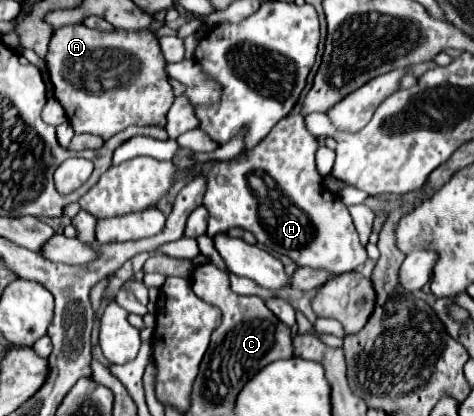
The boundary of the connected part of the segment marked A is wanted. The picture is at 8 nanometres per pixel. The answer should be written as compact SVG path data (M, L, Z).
M82 23L64 25L54 31L48 47L48 71L54 85L54 97L66 111L66 117L76 133L92 133L110 139L128 125L166 125L166 113L174 103L168 83L166 61L152 31L98 31Z

